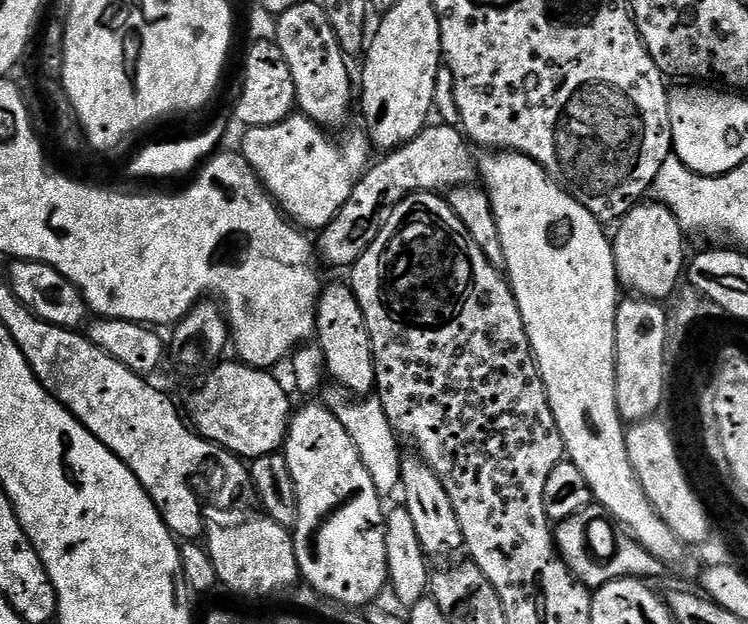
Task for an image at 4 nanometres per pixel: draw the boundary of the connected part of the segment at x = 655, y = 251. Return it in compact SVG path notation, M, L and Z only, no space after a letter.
M641 202L636 204L618 222L620 228L614 232L612 253L616 259L616 274L625 289L633 288L645 300L664 302L681 287L682 277L686 272L686 256L684 260L685 229L680 227L678 218L668 207L659 202Z

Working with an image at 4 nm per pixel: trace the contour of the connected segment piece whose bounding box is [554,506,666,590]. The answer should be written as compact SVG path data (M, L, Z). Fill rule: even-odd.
M599 506L583 508L578 514L559 521L555 525L556 546L568 569L577 580L588 585L589 589L601 588L606 582L629 578L652 578L666 571L664 561L650 554L632 537L631 532L619 524L612 515Z

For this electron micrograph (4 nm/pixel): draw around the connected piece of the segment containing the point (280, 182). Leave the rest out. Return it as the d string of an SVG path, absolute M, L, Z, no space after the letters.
M303 114L287 116L274 126L249 128L243 134L242 155L272 193L273 200L293 221L310 230L323 230L335 218L373 159L374 145L363 131L350 133L344 148L339 148L332 144L325 129Z

